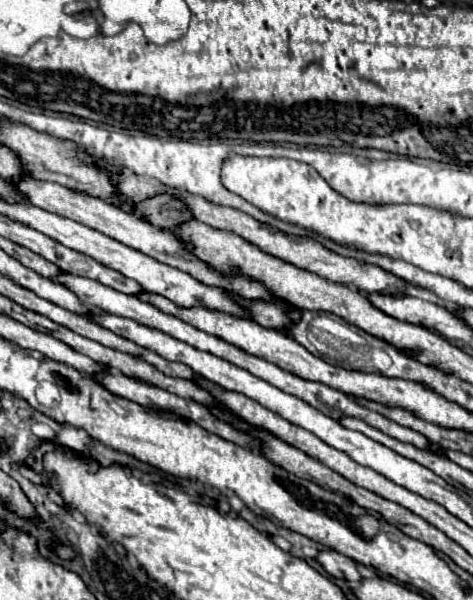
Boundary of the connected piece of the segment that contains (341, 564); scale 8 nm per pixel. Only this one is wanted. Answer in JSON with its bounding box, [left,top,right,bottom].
[316,550,362,582]

